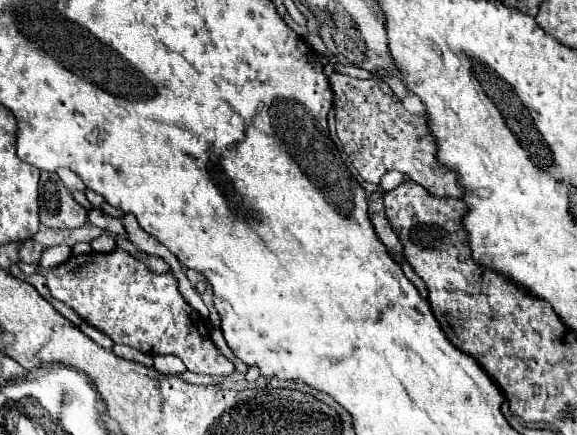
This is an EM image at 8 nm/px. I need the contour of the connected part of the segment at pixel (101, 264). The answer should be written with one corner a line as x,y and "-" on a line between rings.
115,248
107,254
91,252
71,256
65,264
53,270
41,270
41,274
47,278
53,298
65,302
87,324
113,338
115,344
127,344
151,356
173,354
185,360
187,370
195,374
227,376
235,372
235,366
227,362
211,342
209,330
199,312
183,300
177,278
171,272
155,274
129,252

